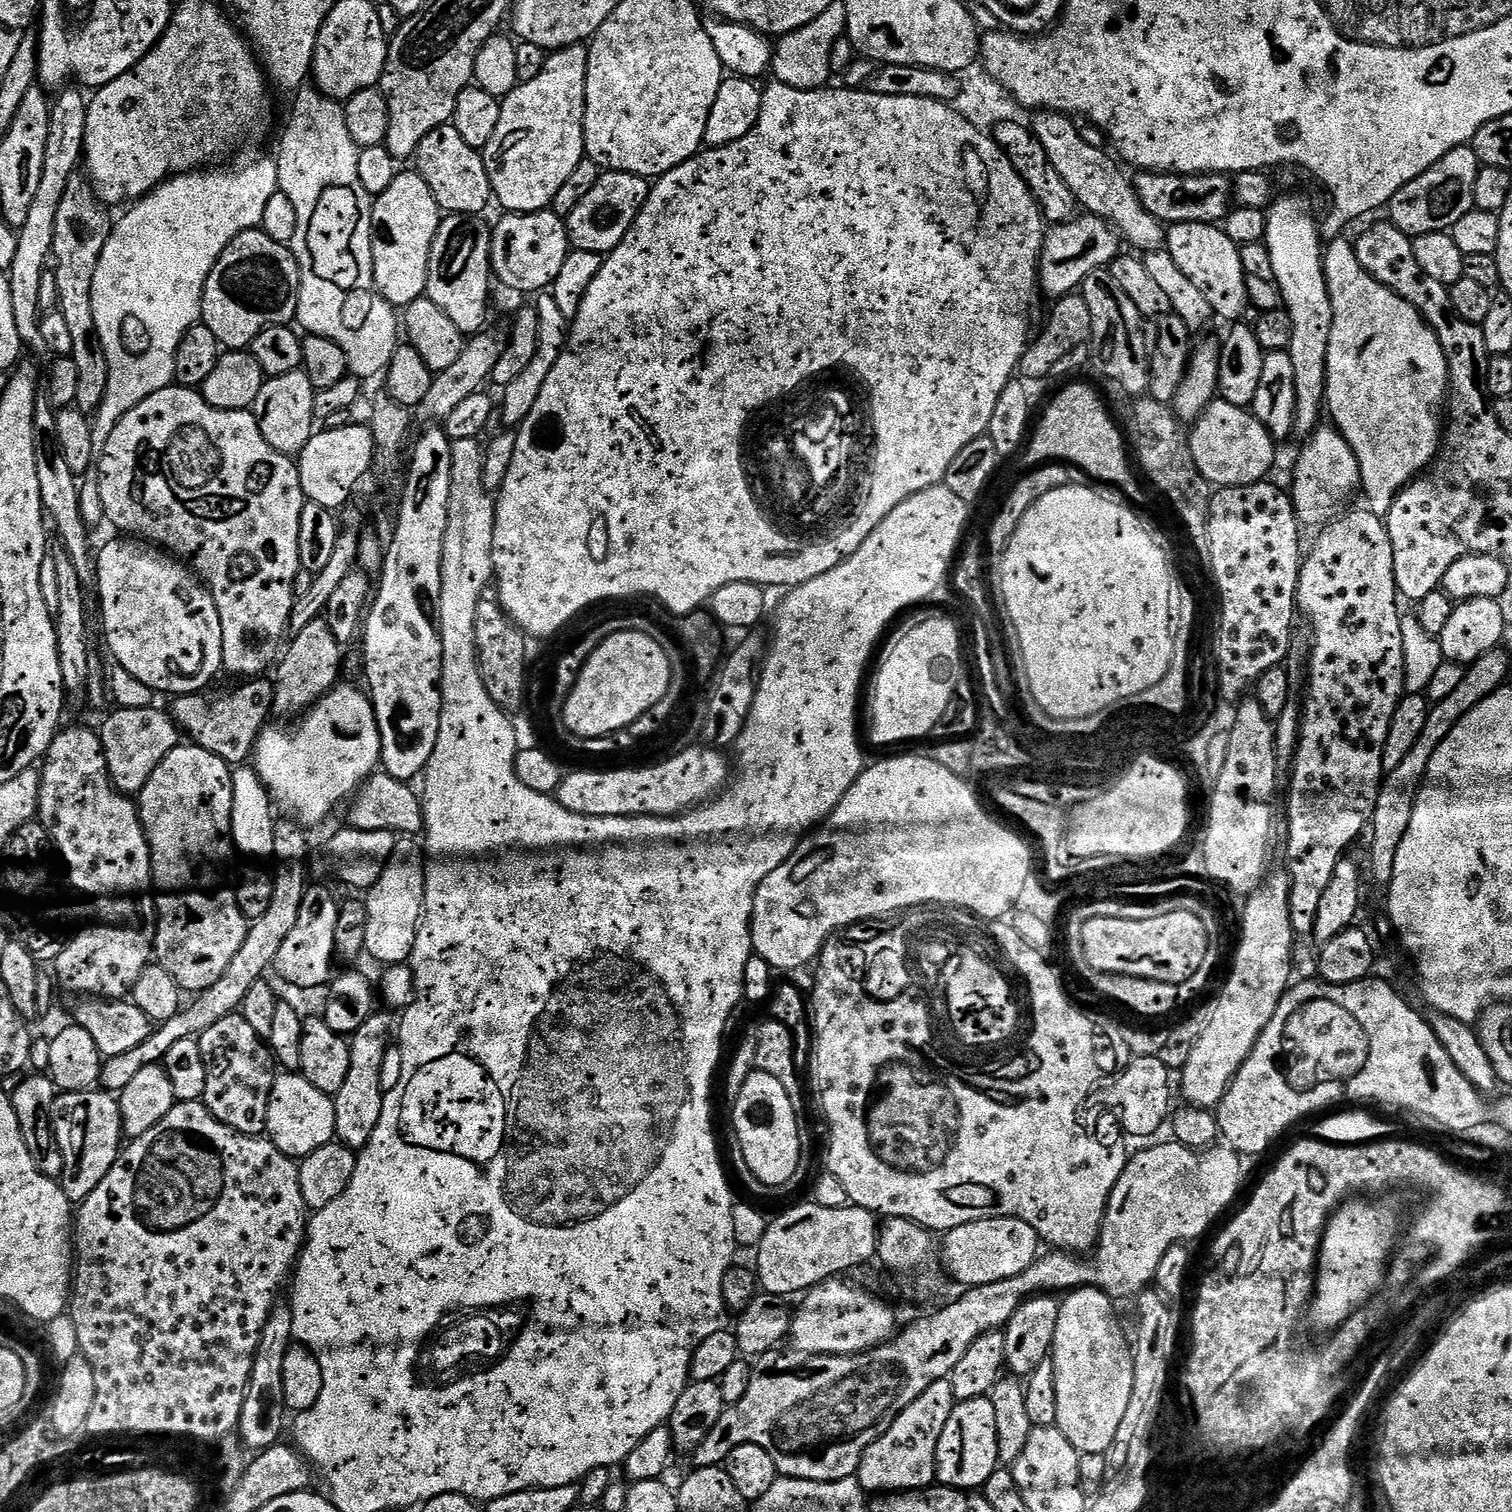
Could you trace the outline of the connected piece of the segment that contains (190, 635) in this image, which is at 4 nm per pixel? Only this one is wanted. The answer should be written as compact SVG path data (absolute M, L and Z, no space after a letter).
M116 538L120 540L112 540L104 549L99 549L96 561L96 579L98 581L98 593L100 592L100 608L104 611L104 634L103 639L108 639L108 648L116 655L115 663L121 668L130 670L130 674L134 674L134 678L138 678L138 682L146 682L146 686L150 686L152 691L157 694L163 692L172 692L173 697L190 696L200 694L205 691L204 688L216 675L221 674L224 668L223 662L223 644L222 644L222 622L218 618L218 610L216 603L212 597L212 593L207 587L183 563L178 562L177 557L169 554L167 551L161 550L159 547L153 546L151 543L145 542L140 538Z

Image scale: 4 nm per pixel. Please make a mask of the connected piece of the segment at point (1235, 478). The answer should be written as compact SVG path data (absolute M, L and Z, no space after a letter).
M1217 398L1206 406L1191 428L1188 445L1194 462L1209 484L1216 488L1261 483L1276 460L1277 441L1248 408L1239 408Z

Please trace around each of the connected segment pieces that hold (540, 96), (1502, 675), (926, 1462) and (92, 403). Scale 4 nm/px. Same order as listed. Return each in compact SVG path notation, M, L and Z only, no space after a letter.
M575 44L569 48L561 48L553 51L548 57L546 66L542 70L542 74L538 74L538 78L530 78L530 82L525 84L518 83L508 96L505 96L500 106L500 117L498 118L498 130L494 130L490 142L482 149L484 165L486 166L486 174L490 178L490 186L492 187L492 195L495 203L504 207L505 213L513 212L542 212L551 205L554 194L558 194L558 190L566 182L566 178L570 178L570 174L578 167L578 162L585 159L584 151L584 107L586 106L586 70L588 69L588 49L584 44Z
M1504 650L1487 652L1482 654L1474 663L1467 665L1464 677L1458 683L1458 688L1449 697L1442 698L1441 701L1433 703L1428 709L1426 727L1422 729L1422 734L1418 742L1414 742L1410 754L1402 758L1394 770L1385 772L1383 780L1380 781L1378 790L1378 802L1374 802L1374 814L1370 825L1370 836L1372 841L1368 844L1368 868L1372 871L1372 880L1381 886L1387 886L1392 882L1394 874L1394 858L1398 858L1398 846L1402 846L1402 838L1406 838L1406 830L1410 830L1410 817L1414 814L1416 799L1420 793L1420 787L1424 785L1426 770L1430 766L1430 758L1434 750L1454 730L1458 722L1471 708L1478 706L1490 694L1494 694L1500 688L1505 687L1508 676L1508 656Z
M936 1380L898 1418L892 1420L890 1430L882 1434L860 1455L860 1465L856 1479L868 1494L899 1494L919 1492L936 1484L936 1455L938 1438L942 1438L942 1429L950 1419L950 1410L954 1410L956 1399L950 1390L948 1380Z
M77 174L70 178L66 194L58 206L58 218L54 218L54 242L51 259L57 274L58 311L66 318L70 329L70 343L73 344L72 361L78 366L78 394L75 407L85 414L96 414L104 401L106 386L110 382L110 366L106 362L106 350L98 334L98 322L94 322L94 270L98 270L98 258L106 246L112 232L113 217L108 217L109 209L96 195L92 181Z

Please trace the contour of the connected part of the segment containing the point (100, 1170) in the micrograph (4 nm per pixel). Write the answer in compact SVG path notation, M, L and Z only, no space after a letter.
M89 1090L87 1092L60 1092L52 1107L52 1133L58 1142L58 1150L62 1150L62 1174L58 1181L66 1198L73 1202L82 1202L92 1193L94 1186L110 1174L116 1159L120 1157L122 1143L125 1139L120 1113L120 1101L113 1093L103 1090Z

